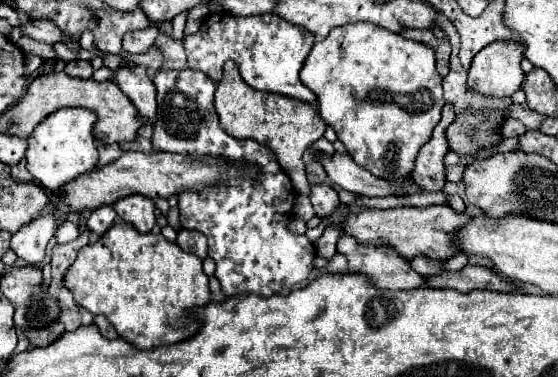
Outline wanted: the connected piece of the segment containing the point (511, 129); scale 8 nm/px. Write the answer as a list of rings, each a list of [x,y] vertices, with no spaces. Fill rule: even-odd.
[[[511,118],[511,120],[503,122],[501,132],[503,132],[503,138],[511,138],[511,136],[521,136],[521,134],[525,134],[527,128],[525,128],[519,120],[513,120],[513,118]]]

